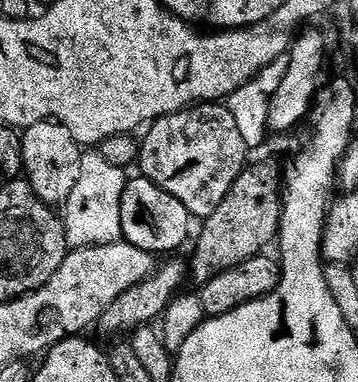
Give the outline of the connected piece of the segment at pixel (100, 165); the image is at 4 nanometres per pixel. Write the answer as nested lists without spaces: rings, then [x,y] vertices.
[[[83,154],[79,180],[64,204],[67,248],[108,245],[122,239],[120,201],[124,197],[127,182],[128,175],[116,164],[109,163],[104,156]]]

